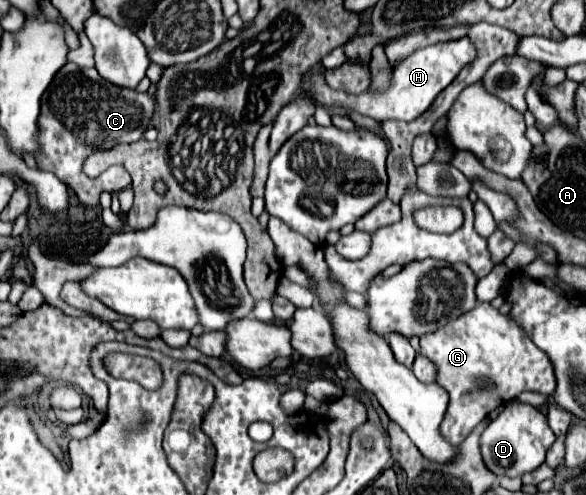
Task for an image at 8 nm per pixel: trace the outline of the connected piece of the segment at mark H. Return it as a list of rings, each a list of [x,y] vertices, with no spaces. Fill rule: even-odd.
[[[463,37],[463,39],[457,39],[457,41],[437,43],[437,45],[417,49],[415,53],[411,53],[403,63],[399,63],[399,67],[393,69],[391,87],[387,91],[381,91],[381,93],[365,91],[361,95],[337,93],[335,89],[329,89],[323,75],[311,75],[311,77],[305,77],[303,85],[297,89],[295,95],[309,93],[309,95],[313,95],[317,99],[317,105],[355,109],[361,115],[367,115],[367,117],[371,117],[371,119],[375,119],[379,123],[389,121],[389,119],[413,121],[413,117],[419,117],[421,113],[425,113],[425,109],[429,109],[429,105],[435,101],[437,93],[441,93],[457,77],[457,73],[465,65],[469,65],[469,61],[473,61],[475,57],[477,57],[477,53],[473,49],[473,43],[467,37]]]

